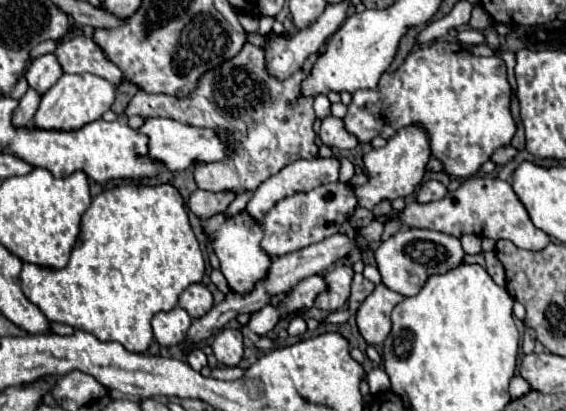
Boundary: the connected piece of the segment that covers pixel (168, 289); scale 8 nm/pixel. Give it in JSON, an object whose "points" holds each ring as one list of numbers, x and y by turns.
{"points":[[122,184,122,186,116,186,112,190,104,190,100,196,96,196,90,204,90,208,86,210,86,214,82,216,82,222,80,222,80,236,74,244,74,250,70,254,70,260,68,264,62,268,62,270,48,270,48,268,40,268,40,266,34,266,34,264,24,264,22,266,22,274,20,274,20,280,22,280,22,292,26,294,26,298,36,304,50,322,60,322,60,324,68,324,76,330,84,330,84,332,90,332,94,334,96,338,100,338,102,342,106,340,114,340,114,342,120,342,126,350,130,352,146,352,150,348,150,344,154,342,154,332,152,332,152,318,154,314,158,312,168,312,172,310,176,304,178,304,178,296,182,290,186,290,190,284,196,284,196,282,202,282,204,278,204,258,200,254,200,244,190,228,190,222,188,222,188,210,184,206,184,200,180,198,178,190,168,186,168,184,160,184,160,186,142,186,142,184]]}

